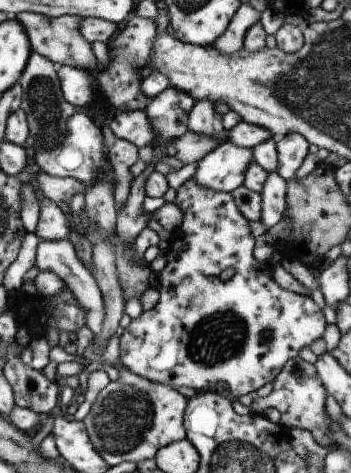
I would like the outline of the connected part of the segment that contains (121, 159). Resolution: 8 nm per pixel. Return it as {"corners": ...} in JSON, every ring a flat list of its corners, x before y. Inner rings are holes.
{"corners":[[108,124,102,127,104,142,107,146,109,162,116,176,116,190,122,199,130,190,133,182,130,166,138,160,138,147,127,140,118,138]]}

